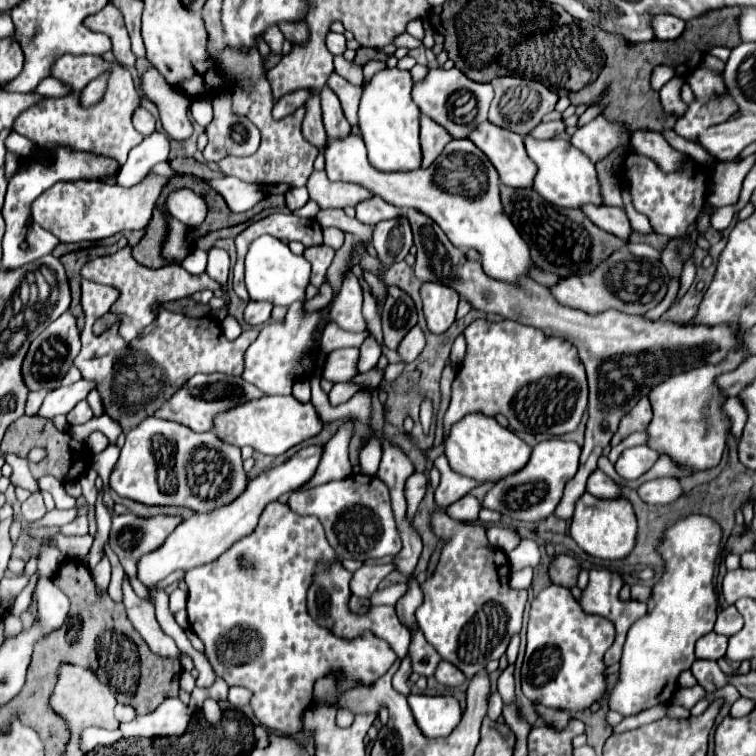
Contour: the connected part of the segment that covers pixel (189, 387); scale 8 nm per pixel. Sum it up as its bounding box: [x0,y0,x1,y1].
[153,373,263,431]

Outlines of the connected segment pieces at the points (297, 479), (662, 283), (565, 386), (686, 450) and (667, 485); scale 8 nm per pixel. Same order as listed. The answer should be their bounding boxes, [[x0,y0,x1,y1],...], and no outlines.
[[139,445,323,585],[551,249,669,315],[445,321,587,435],[647,347,745,471],[637,477,681,505]]

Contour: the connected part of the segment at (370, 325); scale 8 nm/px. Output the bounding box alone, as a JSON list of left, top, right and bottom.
[359,279,384,345]

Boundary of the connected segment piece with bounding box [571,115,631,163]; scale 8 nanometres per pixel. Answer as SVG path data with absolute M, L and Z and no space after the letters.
M603 115L595 117L591 123L583 125L573 137L571 143L585 151L589 155L589 159L593 163L605 159L611 151L619 149L619 147L627 147L631 141L631 133L627 133L629 127L621 125L621 123L611 123L603 119Z

